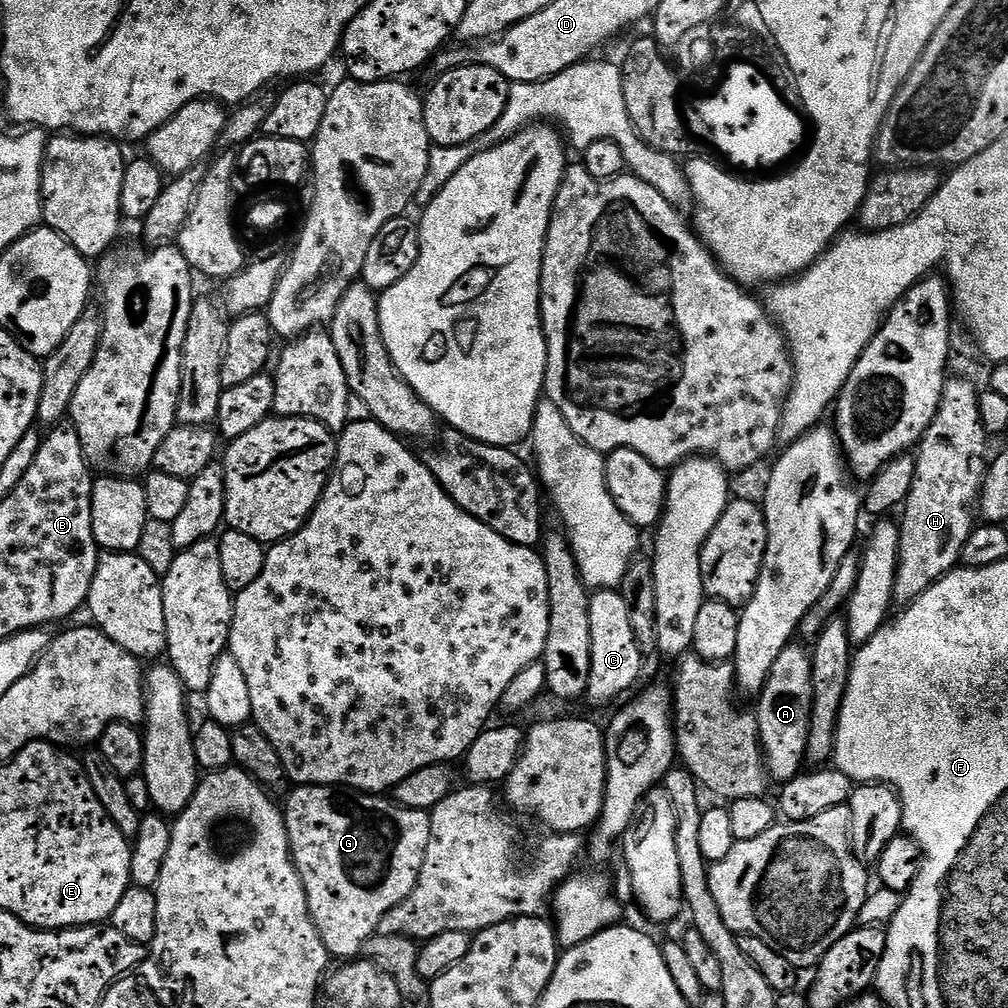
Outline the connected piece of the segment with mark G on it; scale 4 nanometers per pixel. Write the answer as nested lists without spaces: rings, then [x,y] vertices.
[[[302,784],[293,787],[288,794],[288,801],[282,804],[288,845],[306,890],[306,902],[314,926],[329,957],[359,957],[365,944],[377,935],[385,914],[394,910],[394,906],[414,890],[430,842],[430,815],[422,810],[403,808],[395,799],[380,794],[345,790],[340,786]]]

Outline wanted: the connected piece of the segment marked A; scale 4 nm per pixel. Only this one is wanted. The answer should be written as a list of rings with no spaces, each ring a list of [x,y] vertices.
[[[799,643],[788,644],[786,650],[778,654],[774,666],[770,666],[764,689],[758,693],[757,700],[760,701],[754,705],[764,767],[769,777],[775,783],[777,780],[780,786],[801,774],[806,764],[806,742],[810,736],[810,714],[814,702],[812,654],[803,643]]]

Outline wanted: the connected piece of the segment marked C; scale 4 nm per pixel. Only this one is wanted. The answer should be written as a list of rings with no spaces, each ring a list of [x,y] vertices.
[[[596,590],[589,598],[590,616],[590,678],[586,700],[592,704],[612,704],[619,696],[627,697],[640,671],[644,668],[645,653],[640,651],[630,626],[626,598],[618,590]]]

